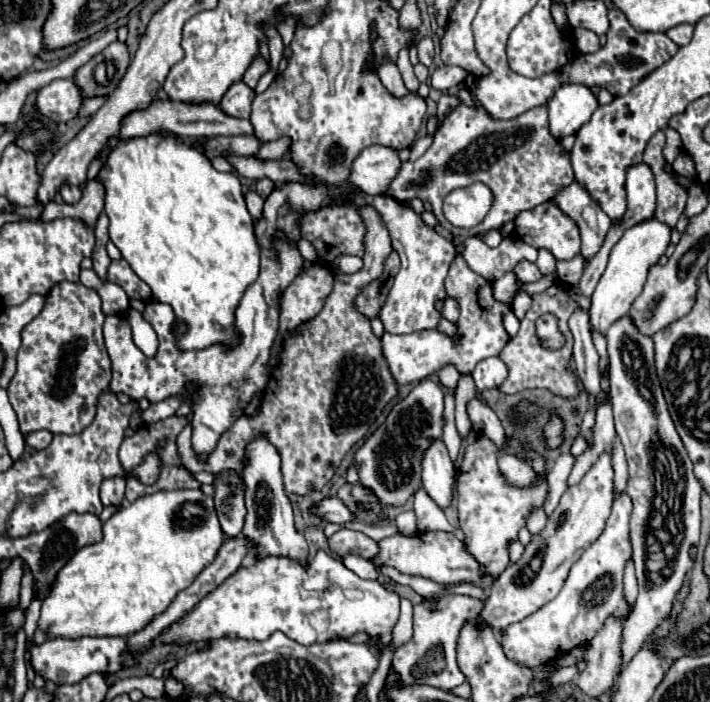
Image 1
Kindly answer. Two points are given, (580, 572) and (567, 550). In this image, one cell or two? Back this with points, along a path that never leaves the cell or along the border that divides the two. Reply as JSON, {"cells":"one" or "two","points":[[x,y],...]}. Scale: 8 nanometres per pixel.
{"cells":"two","points":[[540,609],[560,593],[570,568],[580,559],[584,550],[602,535],[610,516]]}

